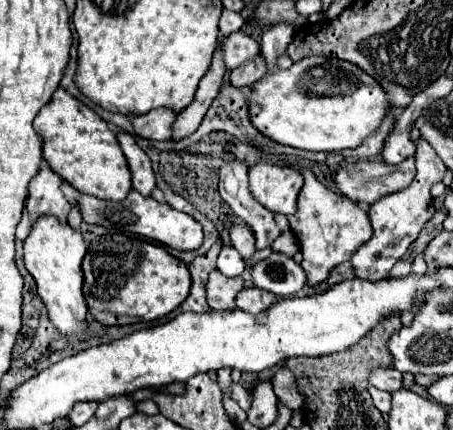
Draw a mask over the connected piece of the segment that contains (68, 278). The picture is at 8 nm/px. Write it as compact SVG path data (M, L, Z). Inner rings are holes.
M42 218L38 226L32 226L28 238L24 240L24 264L36 280L38 296L48 308L48 318L52 326L60 334L76 338L76 340L90 338L88 306L82 292L84 256L86 256L86 244L82 240L82 234L78 230L72 230L68 224L62 226L54 222L54 218Z

